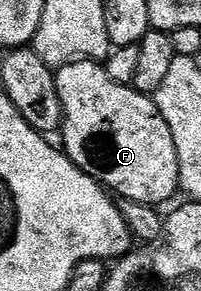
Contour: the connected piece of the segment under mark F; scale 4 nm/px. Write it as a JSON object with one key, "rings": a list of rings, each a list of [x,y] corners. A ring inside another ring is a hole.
{"rings":[[[90,58],[67,62],[55,71],[55,75],[58,100],[64,109],[62,149],[78,169],[86,172],[113,195],[137,201],[138,204],[160,208],[163,202],[170,201],[178,194],[178,148],[174,148],[174,136],[170,136],[166,120],[162,120],[155,101],[149,95],[110,80],[103,65]]]}

